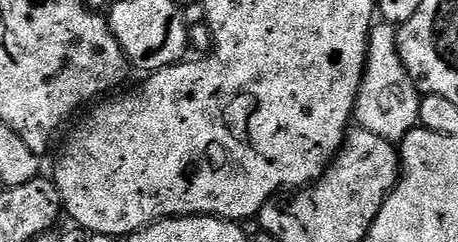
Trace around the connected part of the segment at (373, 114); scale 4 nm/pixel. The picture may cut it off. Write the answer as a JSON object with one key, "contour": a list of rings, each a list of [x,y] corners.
{"contour":[[[375,23],[367,40],[366,65],[354,103],[353,123],[380,138],[394,142],[405,136],[410,129],[419,127],[421,101],[418,87],[412,82],[398,54],[398,34],[395,25]]]}

